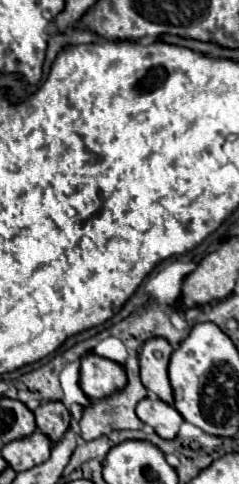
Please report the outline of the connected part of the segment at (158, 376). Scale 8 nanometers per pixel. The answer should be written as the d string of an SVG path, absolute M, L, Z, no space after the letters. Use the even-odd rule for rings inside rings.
M165 338L147 340L139 352L141 382L151 394L155 394L165 404L173 404L173 390L167 378L167 364L169 364L171 352L173 348Z

